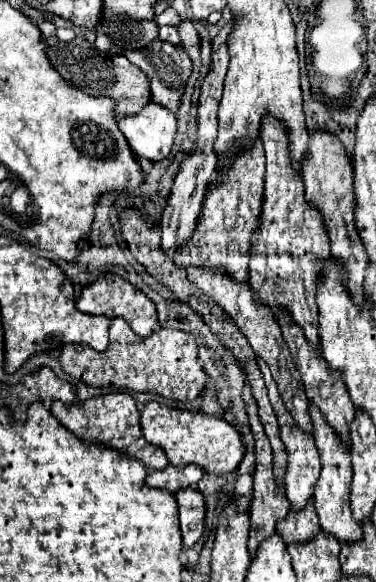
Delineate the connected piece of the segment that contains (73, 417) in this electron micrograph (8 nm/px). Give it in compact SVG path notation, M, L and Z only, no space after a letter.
M129 392L103 394L103 396L89 398L85 402L77 402L77 404L63 404L59 400L53 400L51 412L73 434L81 436L87 442L103 442L111 448L123 450L123 452L139 458L147 466L147 470L163 470L169 464L165 452L161 454L159 446L153 446L147 440L143 440L141 426L139 426L139 410Z

